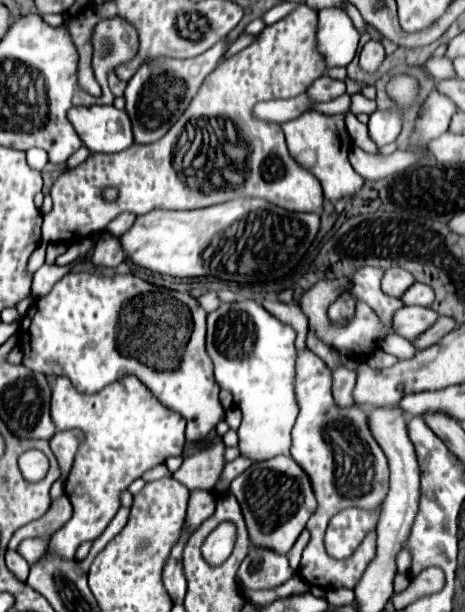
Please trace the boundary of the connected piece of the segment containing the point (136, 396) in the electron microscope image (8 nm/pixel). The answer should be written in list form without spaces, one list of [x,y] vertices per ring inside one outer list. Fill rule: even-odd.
[[[60,376],[52,386],[50,416],[58,432],[80,430],[84,434],[66,480],[66,496],[74,506],[74,514],[52,534],[48,548],[48,554],[72,560],[82,542],[96,540],[104,532],[120,508],[120,494],[136,478],[148,468],[162,464],[168,456],[182,454],[186,420],[152,398],[146,386],[134,376],[126,376],[124,380],[106,386],[94,396],[76,392],[70,380]]]

